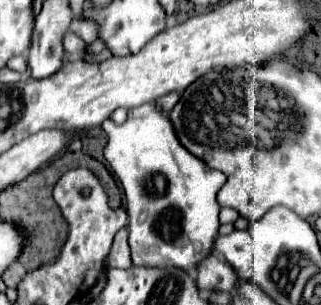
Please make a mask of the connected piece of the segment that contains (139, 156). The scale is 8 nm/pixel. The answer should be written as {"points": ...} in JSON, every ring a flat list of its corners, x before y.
{"points":[[156,100,130,108,124,124,114,124,108,118,102,128,108,138,104,158,126,194,132,264,146,268,176,266,182,270,196,266,210,254,218,234,220,204,216,192,226,176,182,148,168,114,160,110]]}

